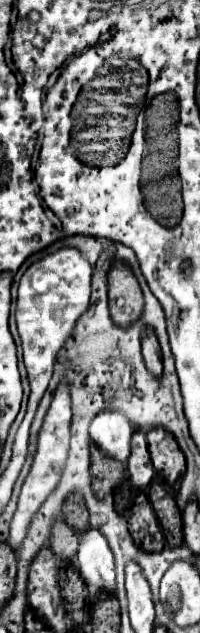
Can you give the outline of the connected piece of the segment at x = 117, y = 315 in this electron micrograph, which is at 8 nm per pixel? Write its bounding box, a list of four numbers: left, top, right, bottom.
[108,262,144,326]

